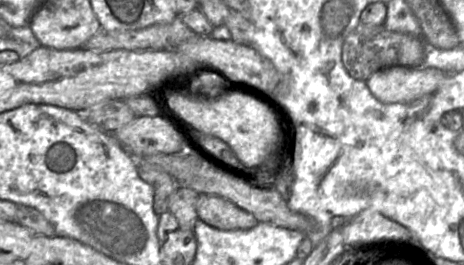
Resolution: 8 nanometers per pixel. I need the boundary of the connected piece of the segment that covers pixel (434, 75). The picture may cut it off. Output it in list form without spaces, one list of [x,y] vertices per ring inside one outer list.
[[[391,66],[374,72],[365,82],[382,103],[410,103],[436,91],[446,77],[434,67]]]

